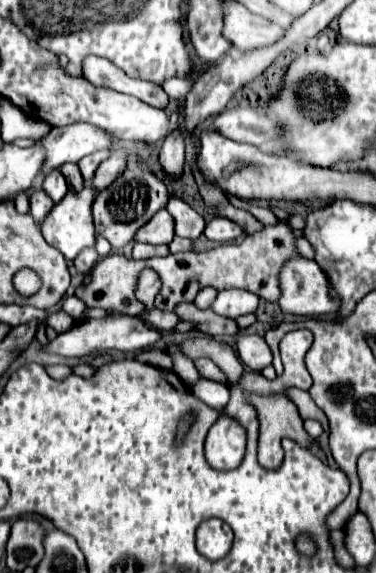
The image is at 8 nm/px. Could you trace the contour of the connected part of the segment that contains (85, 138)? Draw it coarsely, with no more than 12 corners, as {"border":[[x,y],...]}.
{"border":[[90,124],[52,128],[40,142],[44,168],[110,150],[112,138]]}

